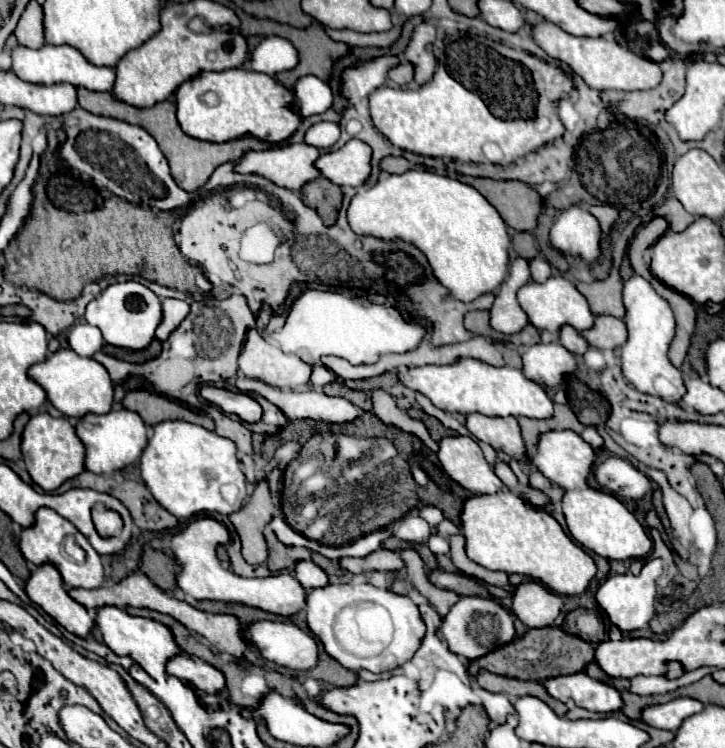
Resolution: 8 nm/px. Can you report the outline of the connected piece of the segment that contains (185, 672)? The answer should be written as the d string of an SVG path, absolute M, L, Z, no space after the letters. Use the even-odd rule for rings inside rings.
M178 654L166 662L166 672L206 694L216 694L224 688L224 676L204 660L188 654Z

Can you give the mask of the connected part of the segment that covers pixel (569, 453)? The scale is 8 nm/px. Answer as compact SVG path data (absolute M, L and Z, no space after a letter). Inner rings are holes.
M550 430L540 434L534 454L528 452L528 464L540 470L550 482L564 488L562 510L570 534L588 550L604 556L608 560L626 560L626 558L644 558L652 550L652 540L634 518L632 512L616 496L600 490L592 490L586 484L592 462L596 458L594 446L584 442L580 434L572 430Z

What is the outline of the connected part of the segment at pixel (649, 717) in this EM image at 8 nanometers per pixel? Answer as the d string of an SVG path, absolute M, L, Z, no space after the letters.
M676 698L676 700L670 700L666 704L646 706L642 710L642 720L646 724L654 726L654 728L676 732L686 718L702 712L702 708L704 706L698 700L692 700L692 698Z

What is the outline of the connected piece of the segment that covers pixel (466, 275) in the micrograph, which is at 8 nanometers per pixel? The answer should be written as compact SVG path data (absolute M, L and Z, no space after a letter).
M426 170L382 174L370 190L352 198L348 224L356 234L400 238L418 246L428 256L434 276L462 302L492 292L508 274L510 238L504 220L476 188L448 176Z

